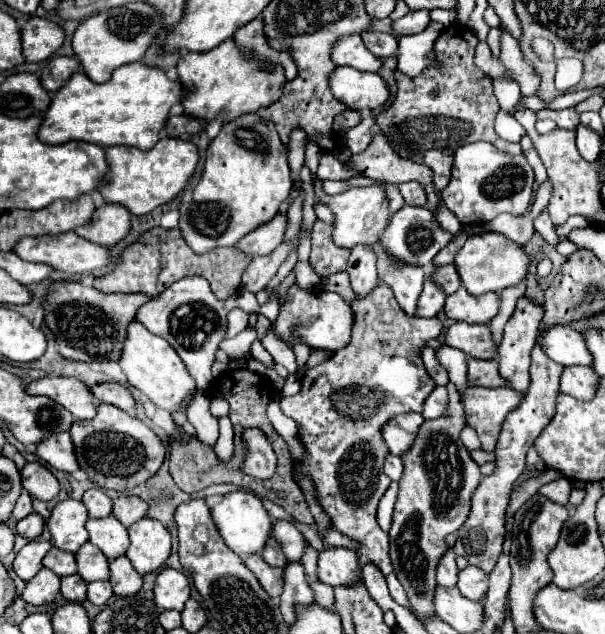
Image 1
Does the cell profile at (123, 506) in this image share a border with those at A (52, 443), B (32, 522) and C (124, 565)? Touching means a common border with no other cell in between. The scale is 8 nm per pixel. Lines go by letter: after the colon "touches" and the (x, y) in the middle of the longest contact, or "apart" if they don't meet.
A: apart
B: apart
C: apart

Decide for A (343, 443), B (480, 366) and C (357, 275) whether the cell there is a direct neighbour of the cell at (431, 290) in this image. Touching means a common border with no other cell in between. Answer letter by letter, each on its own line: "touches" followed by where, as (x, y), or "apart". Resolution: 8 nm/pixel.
A: touches (425, 317)
B: apart
C: apart

